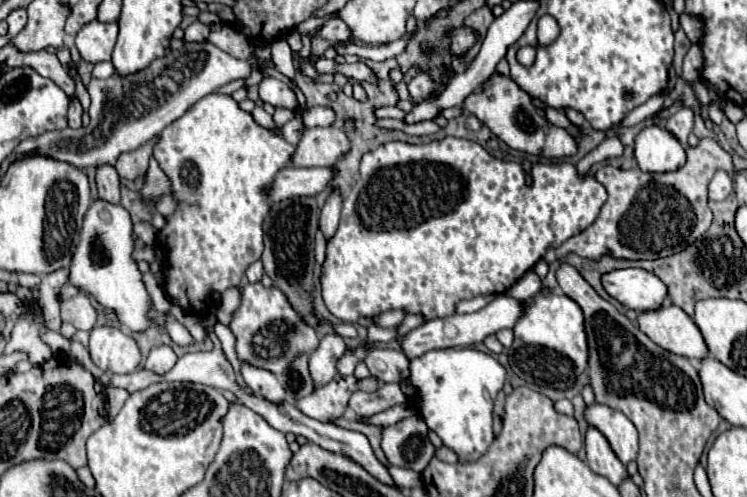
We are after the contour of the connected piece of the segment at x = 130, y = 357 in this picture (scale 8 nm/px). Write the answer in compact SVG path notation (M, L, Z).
M98 325L90 331L90 357L94 365L110 373L132 373L140 363L140 349L134 337L112 325Z

